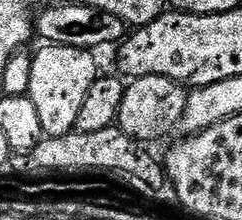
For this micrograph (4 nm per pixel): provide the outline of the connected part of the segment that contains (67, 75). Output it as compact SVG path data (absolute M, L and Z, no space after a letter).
M50 44L40 45L40 50L36 52L35 59L31 62L31 75L27 78L25 93L33 100L33 105L37 107L38 114L41 115L41 126L43 133L48 138L65 136L72 133L79 125L81 108L85 104L85 96L89 96L89 88L101 76L101 70L95 63L95 54L89 50L81 48L69 48L68 46L52 46Z

